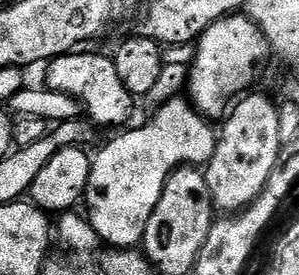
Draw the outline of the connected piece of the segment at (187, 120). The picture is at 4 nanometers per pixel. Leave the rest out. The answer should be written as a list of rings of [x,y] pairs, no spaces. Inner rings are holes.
[[[185,97],[182,98],[174,98],[171,100],[171,102],[164,103],[163,106],[155,112],[154,119],[152,119],[151,122],[146,122],[143,124],[143,126],[136,127],[135,130],[127,129],[125,132],[122,132],[127,132],[127,134],[122,134],[119,136],[119,138],[112,139],[111,142],[108,143],[107,146],[104,147],[98,155],[96,153],[93,155],[92,161],[90,163],[90,179],[88,180],[88,184],[86,185],[86,193],[84,195],[84,206],[87,206],[87,208],[90,209],[90,211],[88,211],[88,217],[90,223],[92,224],[92,228],[96,231],[96,233],[98,233],[99,239],[101,239],[101,241],[105,243],[105,245],[107,242],[107,247],[137,247],[139,243],[141,243],[142,237],[146,235],[146,225],[148,224],[148,220],[152,216],[152,212],[156,208],[156,204],[160,200],[164,184],[167,182],[167,180],[170,179],[170,174],[174,170],[177,170],[178,167],[183,164],[198,168],[210,161],[210,157],[212,156],[212,152],[214,151],[214,143],[216,141],[215,127],[213,130],[213,128],[210,127],[213,125],[211,125],[211,123],[207,121],[207,119],[203,118],[202,115],[194,109],[193,105],[191,105],[191,103],[187,101]]]

